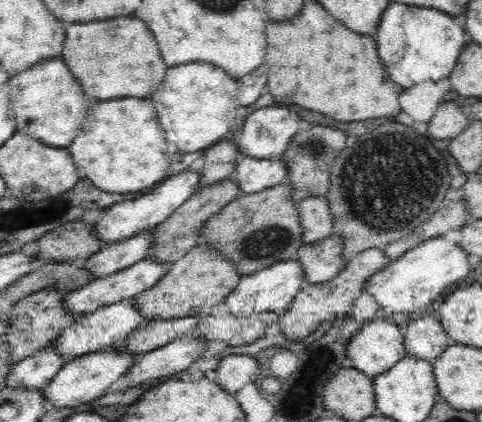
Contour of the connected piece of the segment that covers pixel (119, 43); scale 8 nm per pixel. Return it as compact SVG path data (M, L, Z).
M126 16L68 26L62 58L82 84L84 94L100 100L150 96L162 84L166 74L166 64L160 56L154 34L142 20L130 20Z

